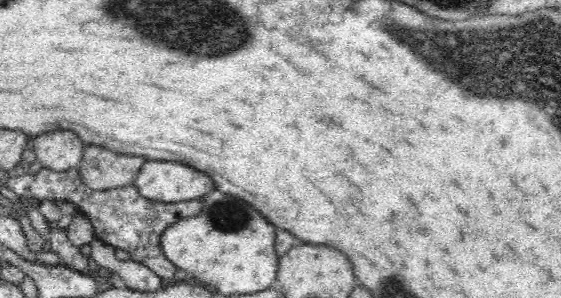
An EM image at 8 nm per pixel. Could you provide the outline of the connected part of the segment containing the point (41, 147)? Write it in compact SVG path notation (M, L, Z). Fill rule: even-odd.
M49 132L34 138L36 158L43 167L64 172L78 168L83 158L85 144L74 132Z

